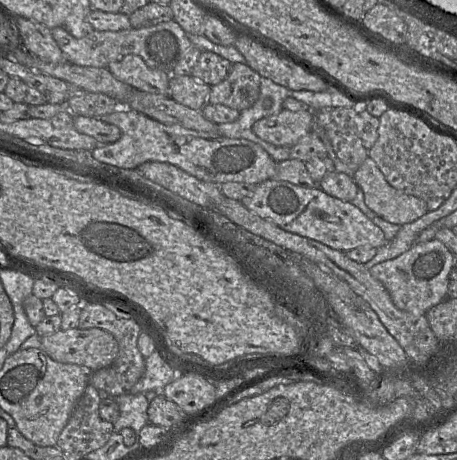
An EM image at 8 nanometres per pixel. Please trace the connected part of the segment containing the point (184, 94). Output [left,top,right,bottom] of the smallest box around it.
[169,75,210,110]

